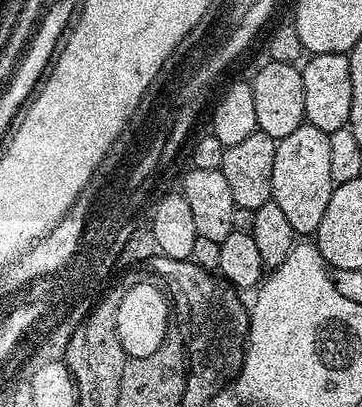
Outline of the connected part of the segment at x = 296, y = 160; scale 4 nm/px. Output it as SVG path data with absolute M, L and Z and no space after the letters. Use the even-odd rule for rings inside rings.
M302 124L291 136L277 139L275 169L271 172L272 202L279 204L283 216L291 223L294 235L313 236L323 220L327 200L331 200L331 140L330 134L308 124Z

